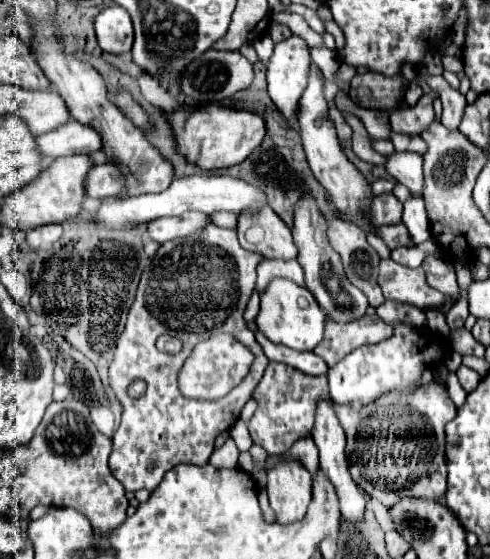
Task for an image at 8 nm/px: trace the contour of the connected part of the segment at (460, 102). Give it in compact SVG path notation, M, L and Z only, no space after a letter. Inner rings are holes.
M442 75L421 77L433 92L439 94L441 102L443 102L443 118L441 118L441 124L451 128L451 130L457 130L459 122L461 122L461 114L467 106L467 100L465 96L457 90L457 88L451 88Z

